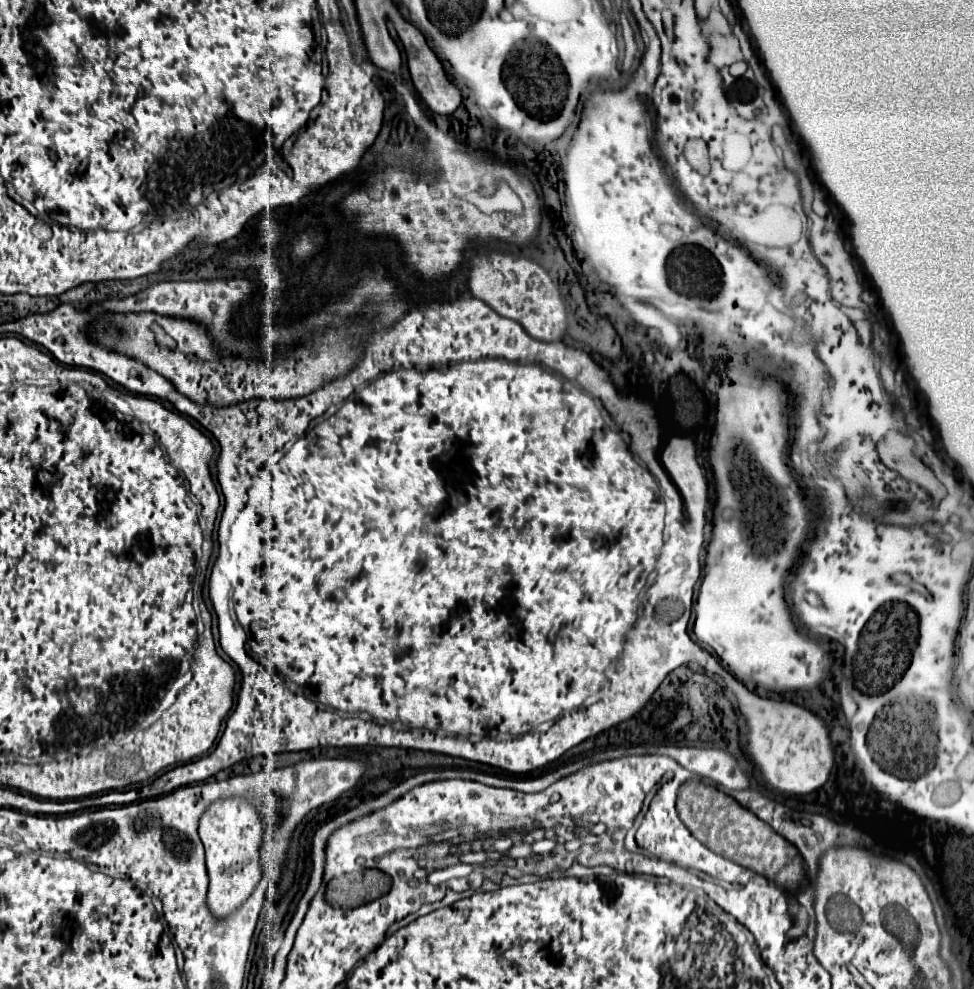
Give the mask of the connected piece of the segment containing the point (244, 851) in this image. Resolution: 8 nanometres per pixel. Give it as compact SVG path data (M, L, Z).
M220 799L200 819L200 839L206 849L206 867L210 875L208 907L216 917L230 915L256 889L260 871L260 843L264 835L264 821L256 807L246 799Z

